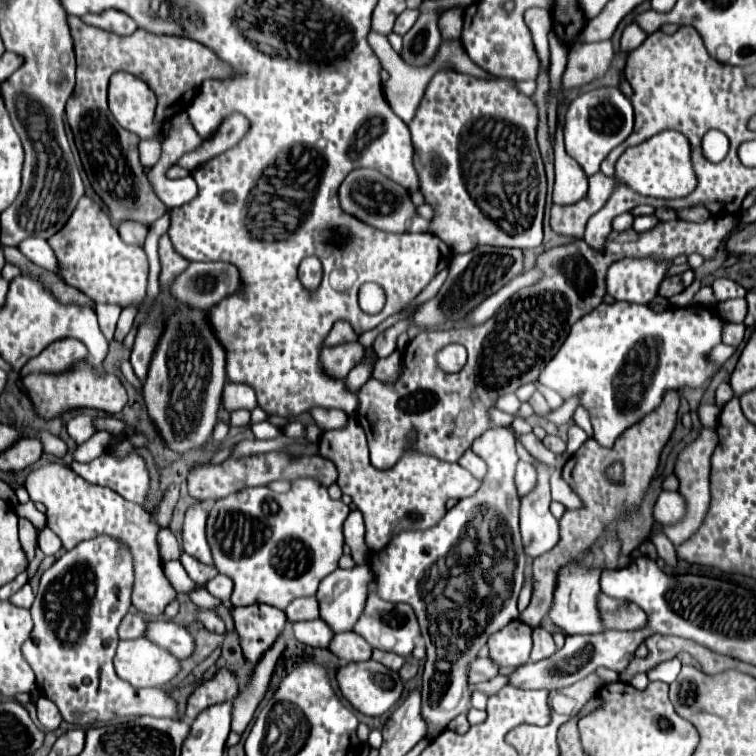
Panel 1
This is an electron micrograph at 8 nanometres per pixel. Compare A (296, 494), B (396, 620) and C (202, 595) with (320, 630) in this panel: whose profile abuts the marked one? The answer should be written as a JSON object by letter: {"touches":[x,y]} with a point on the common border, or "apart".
{"A":"apart","B":"apart","C":"apart"}

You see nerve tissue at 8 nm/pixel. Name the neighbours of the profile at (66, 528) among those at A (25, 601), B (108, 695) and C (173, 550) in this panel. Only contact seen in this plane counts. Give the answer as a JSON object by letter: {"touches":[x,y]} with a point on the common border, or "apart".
{"A":"apart","B":{"touches":[129,553]},"C":{"touches":[158,546]}}

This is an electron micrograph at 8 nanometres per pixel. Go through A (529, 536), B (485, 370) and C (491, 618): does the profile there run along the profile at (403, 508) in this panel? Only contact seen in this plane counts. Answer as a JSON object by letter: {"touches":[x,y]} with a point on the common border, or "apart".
{"A":"apart","B":{"touches":[403,450]},"C":{"touches":[406,529]}}

